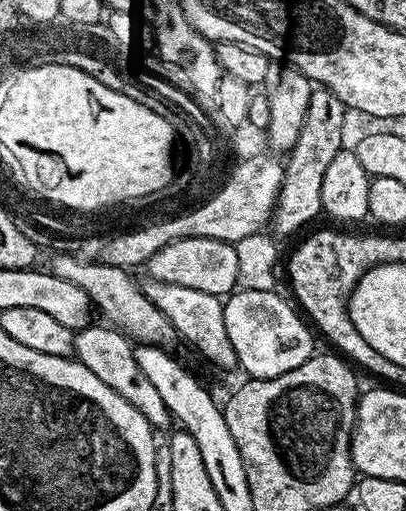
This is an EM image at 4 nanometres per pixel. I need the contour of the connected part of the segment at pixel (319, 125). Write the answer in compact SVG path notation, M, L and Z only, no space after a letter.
M316 87L309 98L309 110L305 110L305 122L297 142L285 156L283 182L279 199L275 201L273 213L274 235L291 236L299 232L310 220L315 220L323 212L321 202L321 182L325 182L325 170L333 163L333 158L344 151L343 123L349 116L341 98L337 98L326 88Z

